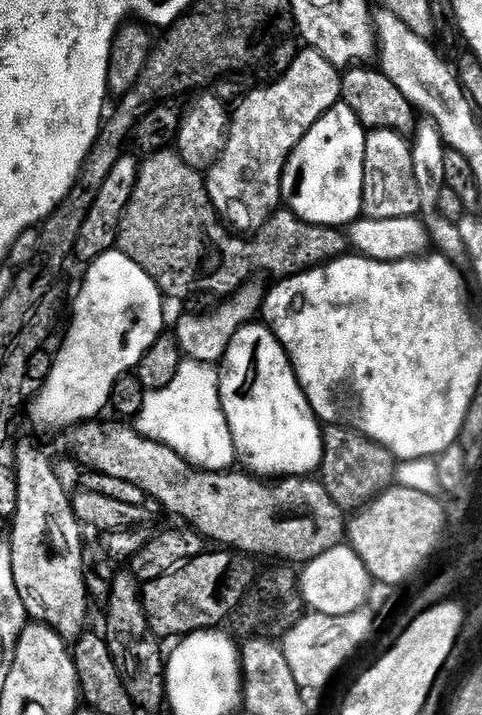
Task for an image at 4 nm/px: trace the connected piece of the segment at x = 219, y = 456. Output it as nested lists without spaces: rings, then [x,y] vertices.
[[[183,359],[174,380],[168,386],[147,391],[143,396],[145,397],[144,402],[138,414],[138,422],[136,422],[138,432],[175,450],[185,459],[187,456],[196,456],[196,454],[192,454],[194,450],[200,452],[200,448],[204,448],[204,446],[200,446],[200,444],[204,444],[202,442],[204,438],[200,438],[200,436],[206,432],[206,462],[210,462],[210,464],[205,464],[202,470],[207,472],[229,471],[235,465],[233,462],[236,462],[237,454],[233,446],[233,436],[229,432],[229,424],[221,410],[220,375],[215,365]]]

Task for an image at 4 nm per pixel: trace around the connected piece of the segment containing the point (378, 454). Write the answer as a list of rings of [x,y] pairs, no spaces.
[[[330,424],[323,429],[324,453],[318,469],[318,479],[334,502],[345,513],[355,514],[368,507],[382,493],[393,487],[397,461],[381,444],[363,436],[355,428]]]

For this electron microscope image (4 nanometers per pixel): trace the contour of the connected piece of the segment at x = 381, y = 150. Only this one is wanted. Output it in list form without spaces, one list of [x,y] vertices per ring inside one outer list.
[[[377,129],[369,133],[363,160],[363,180],[362,214],[365,219],[381,220],[419,215],[420,189],[413,173],[412,148],[401,133],[388,129]]]

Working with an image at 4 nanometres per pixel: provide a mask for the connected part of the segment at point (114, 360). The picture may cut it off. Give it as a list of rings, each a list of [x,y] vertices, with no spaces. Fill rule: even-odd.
[[[113,250],[102,254],[87,265],[84,272],[84,281],[80,284],[80,293],[72,304],[72,321],[68,324],[68,333],[64,336],[64,345],[44,380],[44,385],[39,385],[34,400],[44,400],[44,408],[52,404],[52,392],[84,392],[84,396],[92,396],[92,408],[84,408],[88,412],[88,421],[95,421],[103,412],[103,408],[112,400],[112,391],[116,383],[124,375],[135,370],[142,358],[154,346],[164,328],[164,303],[166,297],[160,288],[134,262],[125,252]]]

